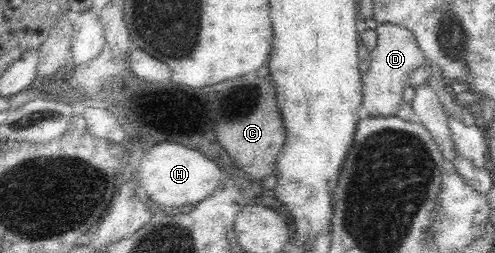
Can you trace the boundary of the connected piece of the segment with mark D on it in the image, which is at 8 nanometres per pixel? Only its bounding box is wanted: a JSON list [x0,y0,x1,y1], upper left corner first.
[362,23,427,118]

